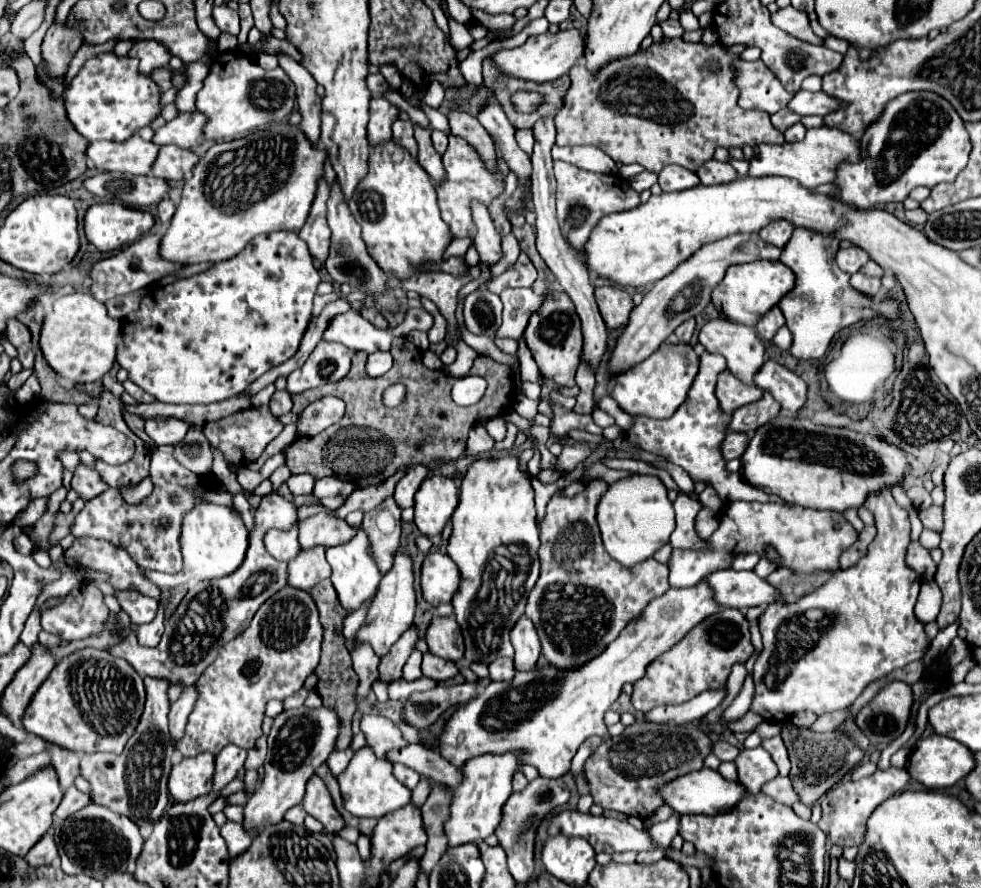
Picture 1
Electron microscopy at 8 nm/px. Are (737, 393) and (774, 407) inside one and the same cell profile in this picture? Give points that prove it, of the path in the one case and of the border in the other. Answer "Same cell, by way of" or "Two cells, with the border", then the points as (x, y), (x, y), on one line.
Two cells, with the border (732, 415), (735, 411), (737, 411), (738, 408), (741, 408), (746, 404), (756, 402), (756, 400), (762, 398), (763, 391)

